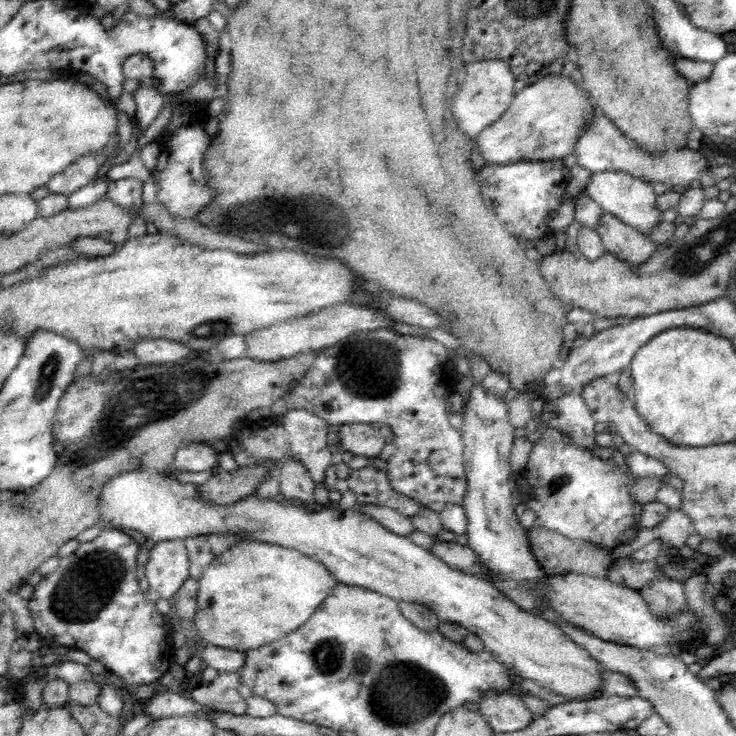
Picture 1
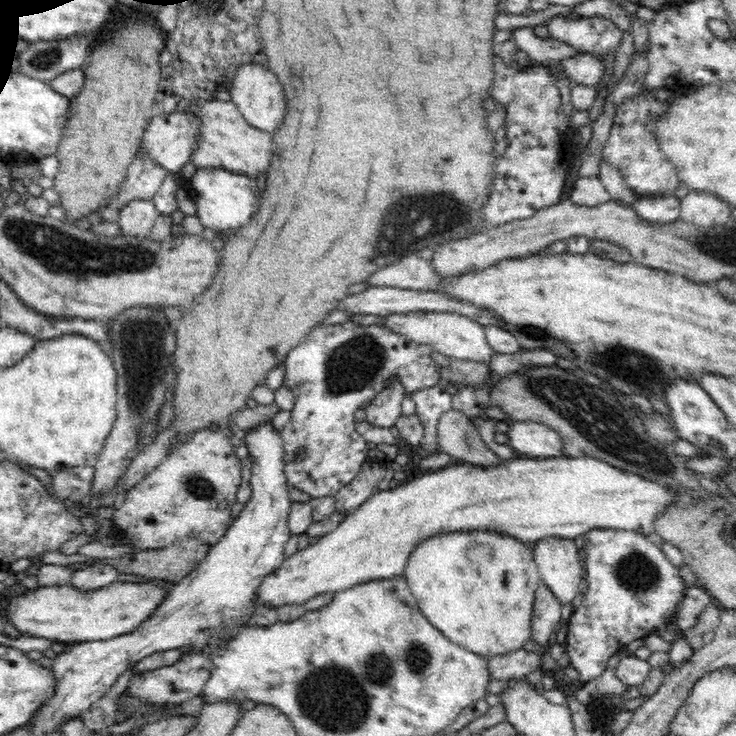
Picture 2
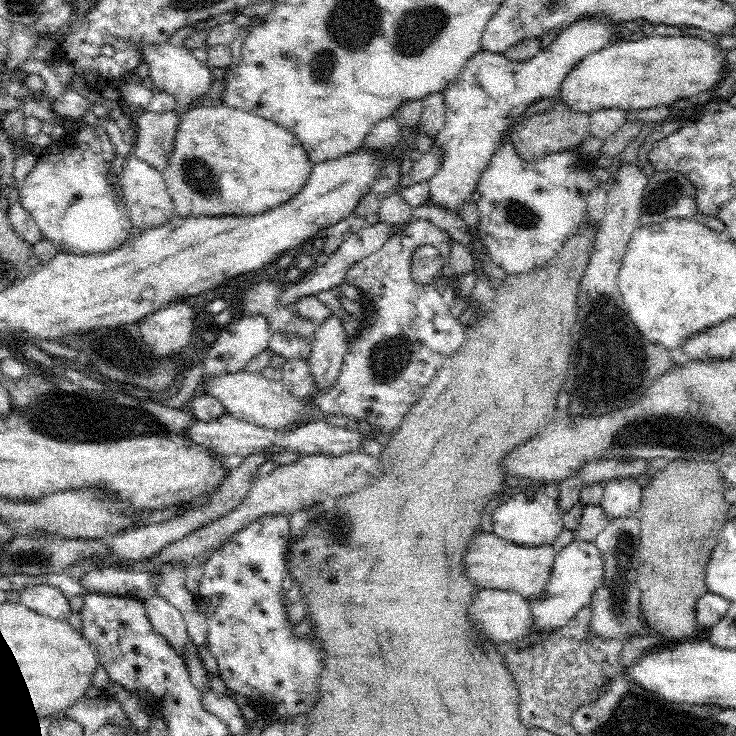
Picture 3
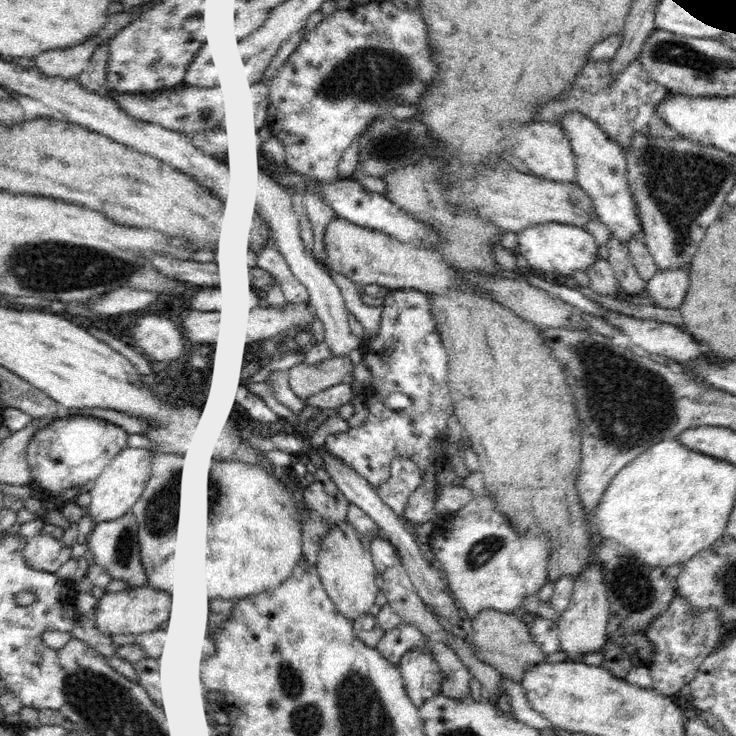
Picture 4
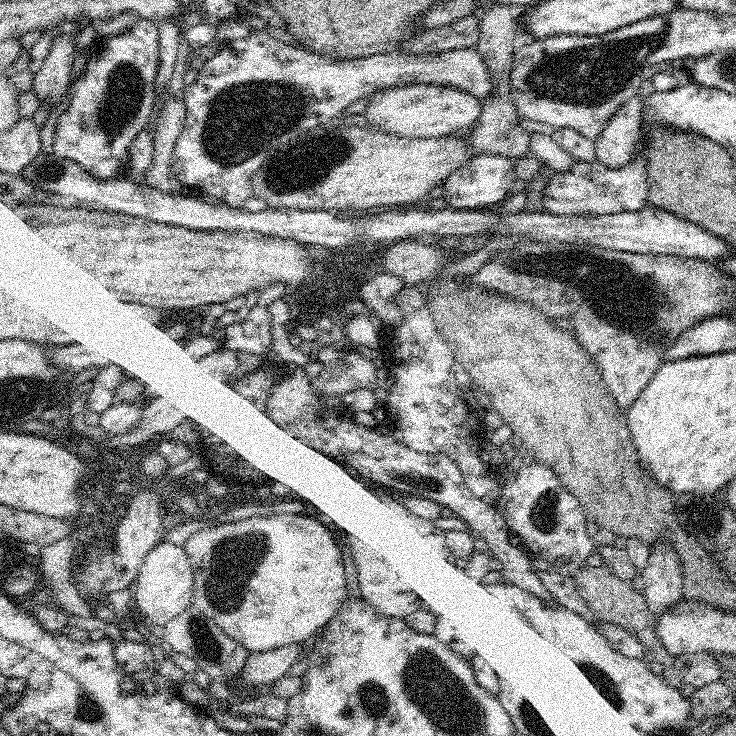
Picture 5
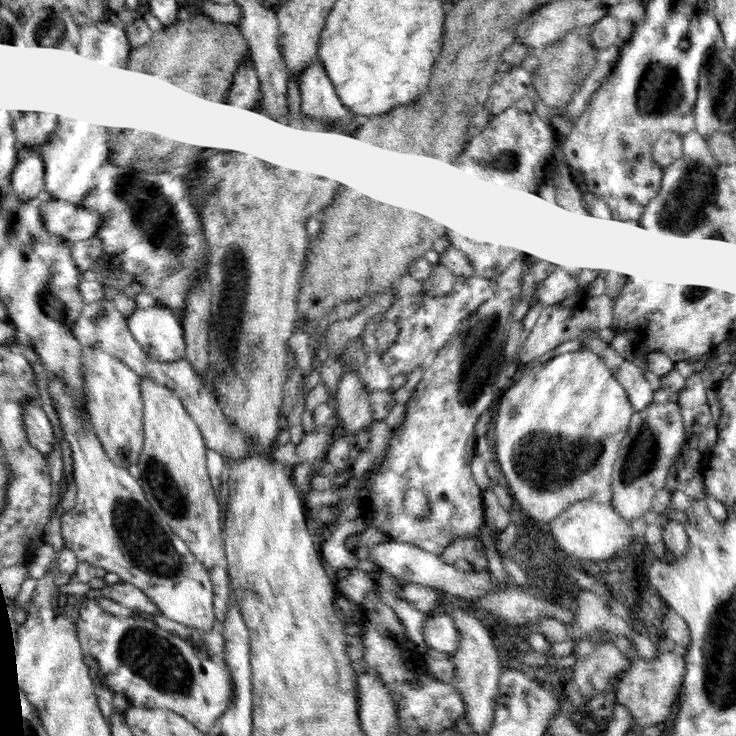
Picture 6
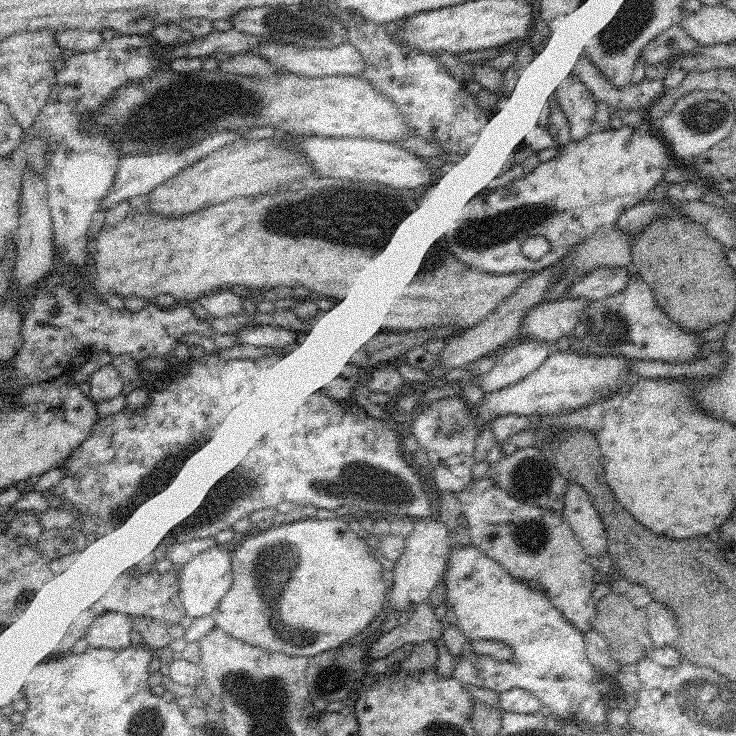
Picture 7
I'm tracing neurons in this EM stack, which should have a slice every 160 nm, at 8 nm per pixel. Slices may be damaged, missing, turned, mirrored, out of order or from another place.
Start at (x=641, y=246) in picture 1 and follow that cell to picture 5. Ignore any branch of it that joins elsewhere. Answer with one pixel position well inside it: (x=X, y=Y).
(x=615, y=149)

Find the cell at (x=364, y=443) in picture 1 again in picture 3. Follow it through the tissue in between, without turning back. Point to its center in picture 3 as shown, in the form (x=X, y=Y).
(x=329, y=344)

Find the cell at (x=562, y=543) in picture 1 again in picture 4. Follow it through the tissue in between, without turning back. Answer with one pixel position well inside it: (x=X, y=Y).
(x=503, y=642)

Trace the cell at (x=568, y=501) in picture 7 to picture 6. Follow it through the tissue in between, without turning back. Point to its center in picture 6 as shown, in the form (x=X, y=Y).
(x=514, y=83)

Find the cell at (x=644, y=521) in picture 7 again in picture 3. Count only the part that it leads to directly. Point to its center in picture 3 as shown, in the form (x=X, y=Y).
(x=678, y=277)

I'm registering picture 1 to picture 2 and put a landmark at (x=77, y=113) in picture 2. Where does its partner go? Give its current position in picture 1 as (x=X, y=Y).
(x=672, y=104)

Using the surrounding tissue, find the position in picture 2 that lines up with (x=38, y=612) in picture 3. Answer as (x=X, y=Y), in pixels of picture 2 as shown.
(x=717, y=186)

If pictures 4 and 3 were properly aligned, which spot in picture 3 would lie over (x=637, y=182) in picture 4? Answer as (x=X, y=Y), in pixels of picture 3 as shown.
(x=571, y=608)

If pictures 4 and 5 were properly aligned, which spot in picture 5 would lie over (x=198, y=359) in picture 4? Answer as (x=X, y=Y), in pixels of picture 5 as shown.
(x=186, y=435)

